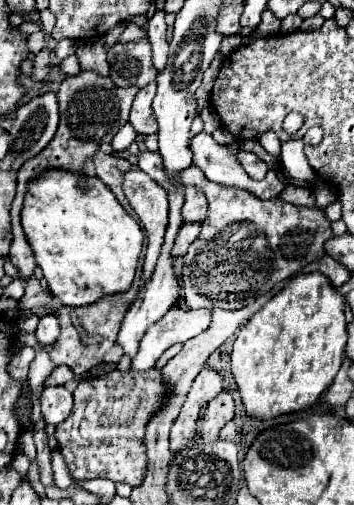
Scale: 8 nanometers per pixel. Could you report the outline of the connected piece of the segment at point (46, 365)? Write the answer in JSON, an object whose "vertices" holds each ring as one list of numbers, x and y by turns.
{"vertices":[[42,348,38,350,36,354,36,360,32,360,30,364,30,372,28,372,28,384,30,384,30,400,34,402,40,394,40,388,42,388,42,380,46,380,46,376,50,376,50,372,54,370,54,362,50,360,48,352]]}

